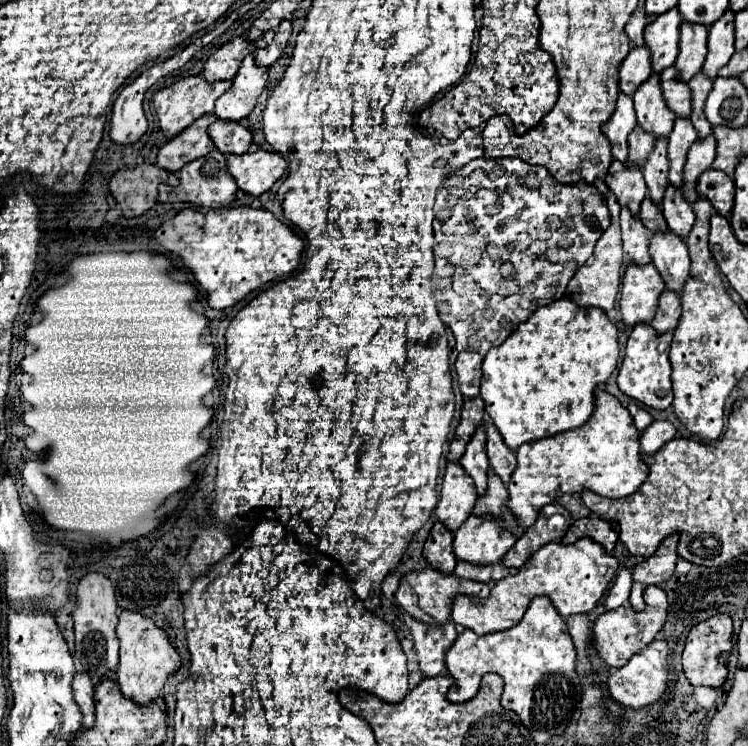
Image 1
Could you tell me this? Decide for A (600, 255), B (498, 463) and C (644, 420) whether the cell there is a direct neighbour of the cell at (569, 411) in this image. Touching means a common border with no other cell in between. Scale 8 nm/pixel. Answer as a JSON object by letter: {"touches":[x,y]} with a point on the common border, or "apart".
{"A":{"touches":[583,306]},"B":{"touches":[500,434]},"C":"apart"}

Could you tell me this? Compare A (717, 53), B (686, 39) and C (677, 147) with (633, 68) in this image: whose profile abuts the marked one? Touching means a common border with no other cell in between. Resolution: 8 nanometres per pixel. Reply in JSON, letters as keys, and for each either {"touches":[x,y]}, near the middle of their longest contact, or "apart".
{"A":"apart","B":"apart","C":"apart"}

